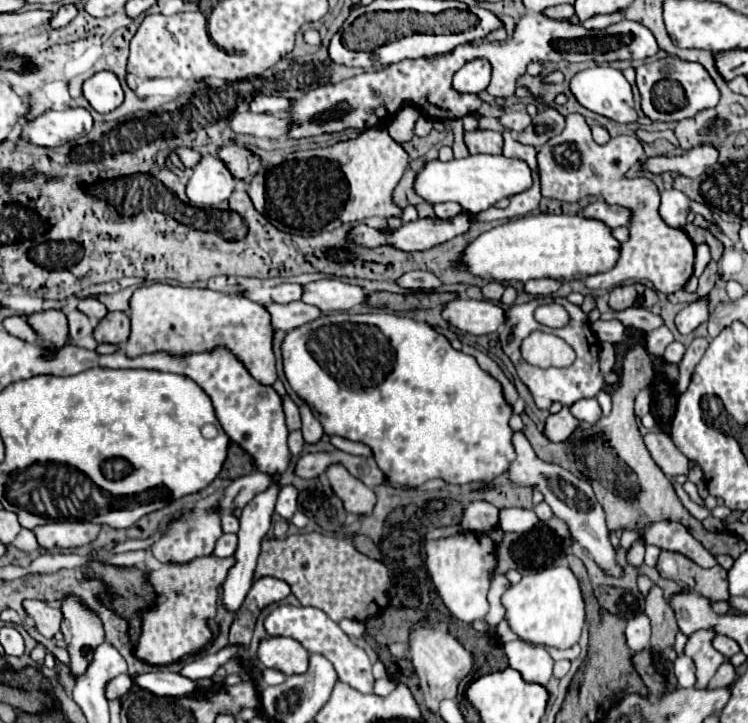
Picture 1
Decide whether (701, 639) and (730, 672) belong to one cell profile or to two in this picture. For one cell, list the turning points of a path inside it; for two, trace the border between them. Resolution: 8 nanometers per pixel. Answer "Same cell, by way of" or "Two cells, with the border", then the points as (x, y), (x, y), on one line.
Two cells, with the border (707, 688), (708, 683), (716, 674), (716, 671), (718, 671), (720, 665), (722, 665), (724, 661), (728, 660)

